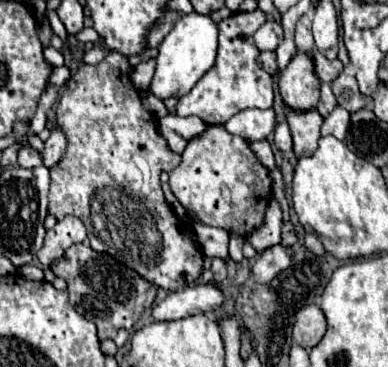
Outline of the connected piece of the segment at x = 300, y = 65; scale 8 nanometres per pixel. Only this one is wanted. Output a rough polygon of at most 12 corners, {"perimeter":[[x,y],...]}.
{"perimeter":[[298,52],[282,72],[280,96],[288,110],[318,106],[320,80],[310,54]]}

